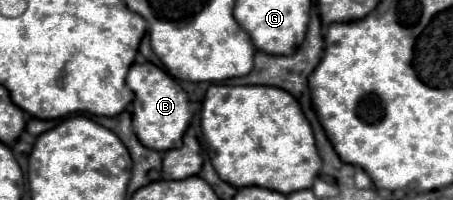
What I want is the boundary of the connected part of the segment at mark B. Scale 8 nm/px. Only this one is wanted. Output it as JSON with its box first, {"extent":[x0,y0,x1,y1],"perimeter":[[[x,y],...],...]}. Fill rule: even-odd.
{"extent":[127,63,191,151],"perimeter":[[[153,63],[133,65],[127,75],[127,85],[135,93],[133,99],[133,129],[139,141],[155,151],[167,151],[181,145],[183,133],[189,127],[191,113],[189,113],[189,99],[181,85],[163,69]]]}

